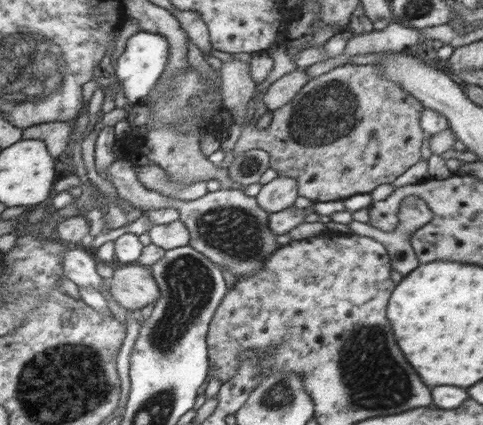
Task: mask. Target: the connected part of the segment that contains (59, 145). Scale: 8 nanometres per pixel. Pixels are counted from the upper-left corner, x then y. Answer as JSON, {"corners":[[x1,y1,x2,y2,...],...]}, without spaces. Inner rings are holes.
{"corners":[[74,120,66,122,44,122,23,129,23,139,44,141,54,157,66,156,74,136]]}

